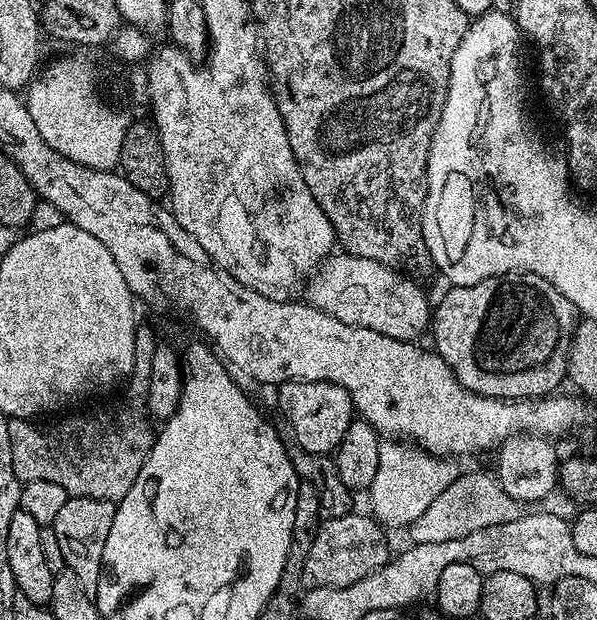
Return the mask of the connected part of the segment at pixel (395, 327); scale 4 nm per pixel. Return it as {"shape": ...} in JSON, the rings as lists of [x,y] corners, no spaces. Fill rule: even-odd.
{"shape":[[[338,253],[330,254],[329,258],[313,272],[311,278],[308,280],[307,286],[304,288],[304,298],[312,307],[319,309],[323,313],[331,313],[331,317],[339,317],[339,321],[347,321],[347,325],[355,325],[363,329],[375,329],[375,333],[383,333],[387,337],[395,337],[396,339],[403,339],[406,341],[417,341],[420,340],[419,337],[424,331],[426,334],[427,328],[431,323],[431,302],[426,288],[424,286],[421,288],[420,285],[413,280],[416,278],[410,277],[408,274],[400,271],[395,271],[393,268],[383,265],[379,261],[371,261],[367,257],[359,257],[358,255],[350,255],[348,253],[337,254]]]}

